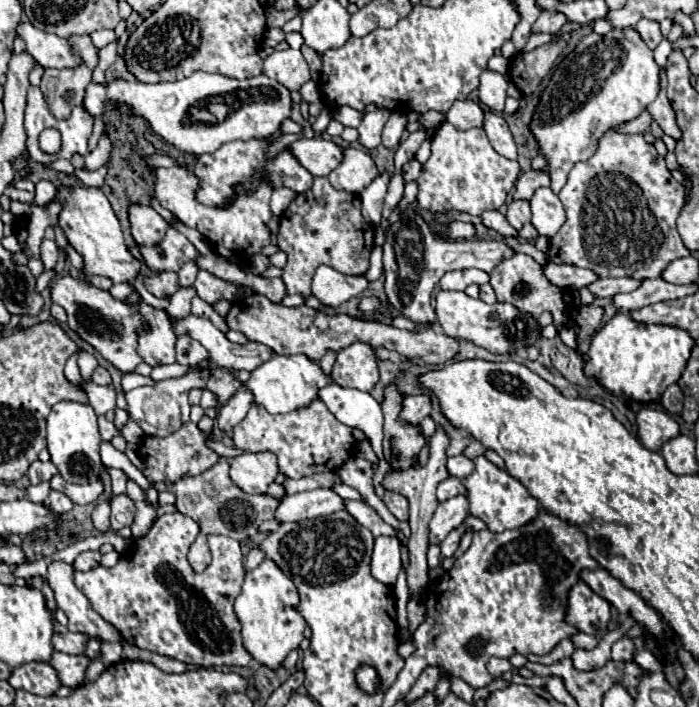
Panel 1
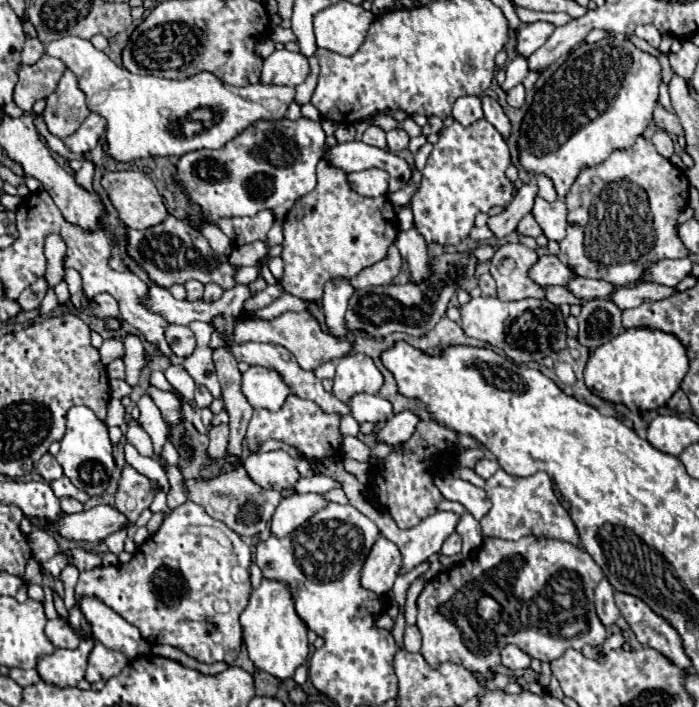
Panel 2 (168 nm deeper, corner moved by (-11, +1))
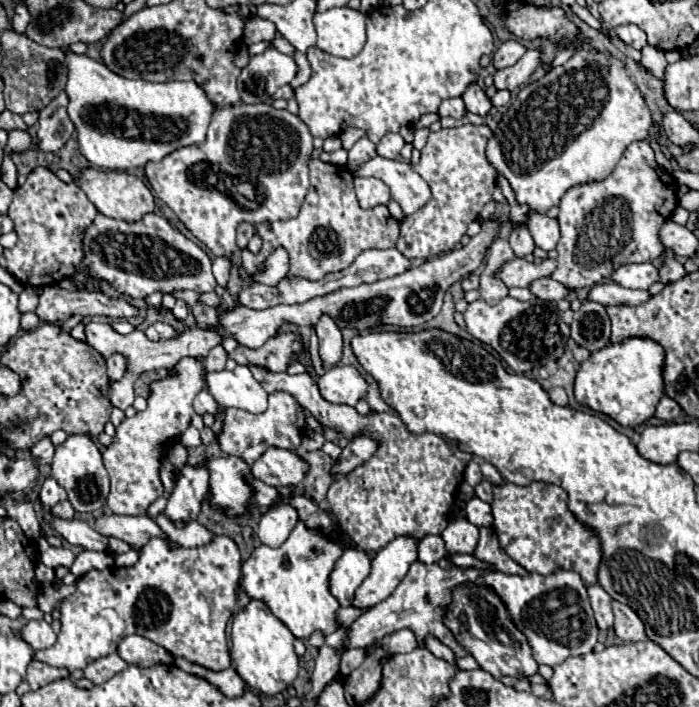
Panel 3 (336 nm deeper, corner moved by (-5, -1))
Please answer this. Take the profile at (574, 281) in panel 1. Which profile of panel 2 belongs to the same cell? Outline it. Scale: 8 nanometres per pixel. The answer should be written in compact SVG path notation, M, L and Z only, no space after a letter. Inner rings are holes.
M546 254L538 258L538 262L532 266L532 272L528 272L528 276L532 276L532 282L540 286L548 286L548 284L564 286L570 278L574 278L574 272L568 266L564 266L556 256Z

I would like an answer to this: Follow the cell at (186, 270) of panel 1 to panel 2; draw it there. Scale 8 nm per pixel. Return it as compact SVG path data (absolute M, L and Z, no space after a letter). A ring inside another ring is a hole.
M190 280L190 282L186 282L184 288L186 288L186 300L194 302L194 300L200 300L200 298L202 298L204 286L202 286L198 280Z

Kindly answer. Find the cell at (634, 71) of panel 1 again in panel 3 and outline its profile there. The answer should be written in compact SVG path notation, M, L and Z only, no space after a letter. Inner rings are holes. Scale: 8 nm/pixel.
M582 48L566 64L550 68L550 72L546 72L540 80L518 92L516 100L502 116L498 130L490 138L486 154L492 166L508 178L516 200L546 214L548 208L560 202L568 188L606 178L606 174L610 174L610 170L618 164L628 144L648 136L650 124L650 110L624 64L608 52Z

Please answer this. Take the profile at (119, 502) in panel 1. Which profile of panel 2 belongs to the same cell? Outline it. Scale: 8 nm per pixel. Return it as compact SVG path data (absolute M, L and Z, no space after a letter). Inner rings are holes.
M130 464L124 466L122 478L118 482L116 490L116 508L130 520L136 522L140 512L150 508L158 484L138 470L134 470Z

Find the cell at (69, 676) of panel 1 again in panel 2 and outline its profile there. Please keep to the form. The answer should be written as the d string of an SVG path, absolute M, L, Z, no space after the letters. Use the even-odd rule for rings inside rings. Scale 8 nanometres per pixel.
M100 642L94 646L88 658L88 670L86 670L86 680L96 682L96 680L108 680L116 674L122 672L122 668L128 664L126 656L122 652L110 650L102 646Z

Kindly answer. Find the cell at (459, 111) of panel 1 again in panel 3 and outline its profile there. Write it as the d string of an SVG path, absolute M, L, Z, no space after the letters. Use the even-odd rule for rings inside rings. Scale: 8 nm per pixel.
M448 98L448 100L444 100L444 102L440 104L438 114L440 114L440 118L444 118L444 116L452 116L452 118L456 118L456 120L464 118L464 114L466 114L464 100L462 100L462 98Z

